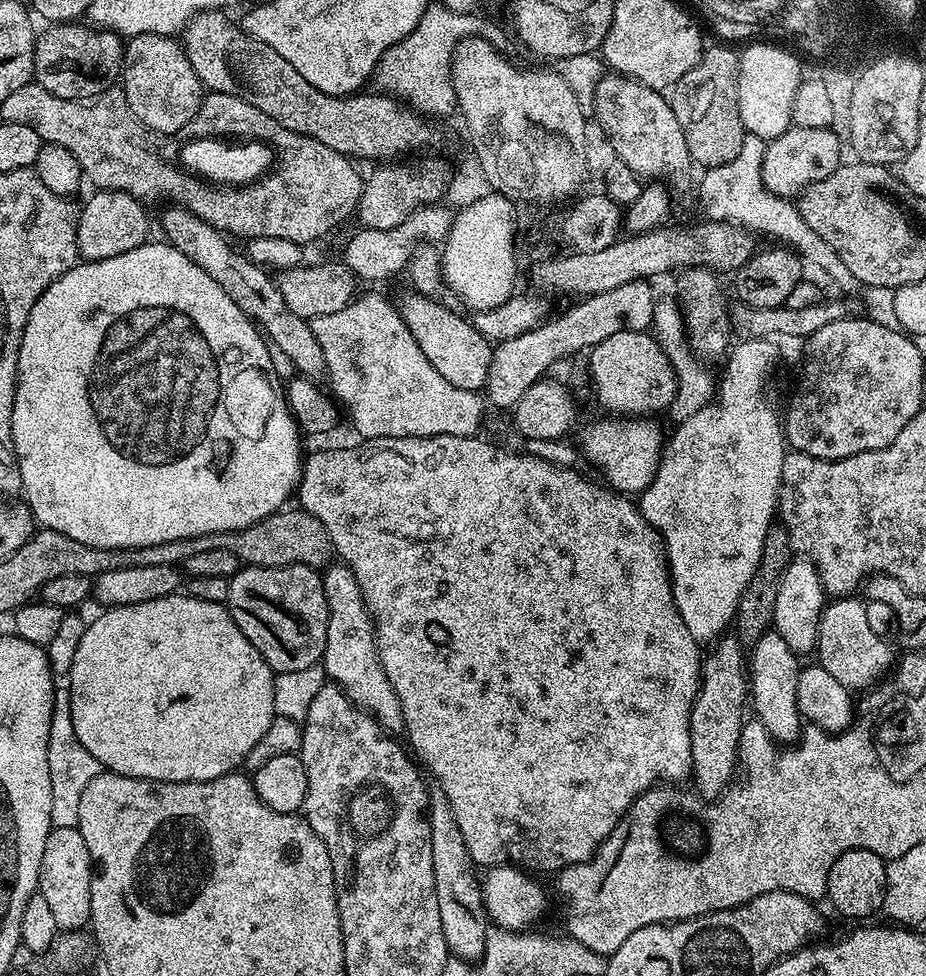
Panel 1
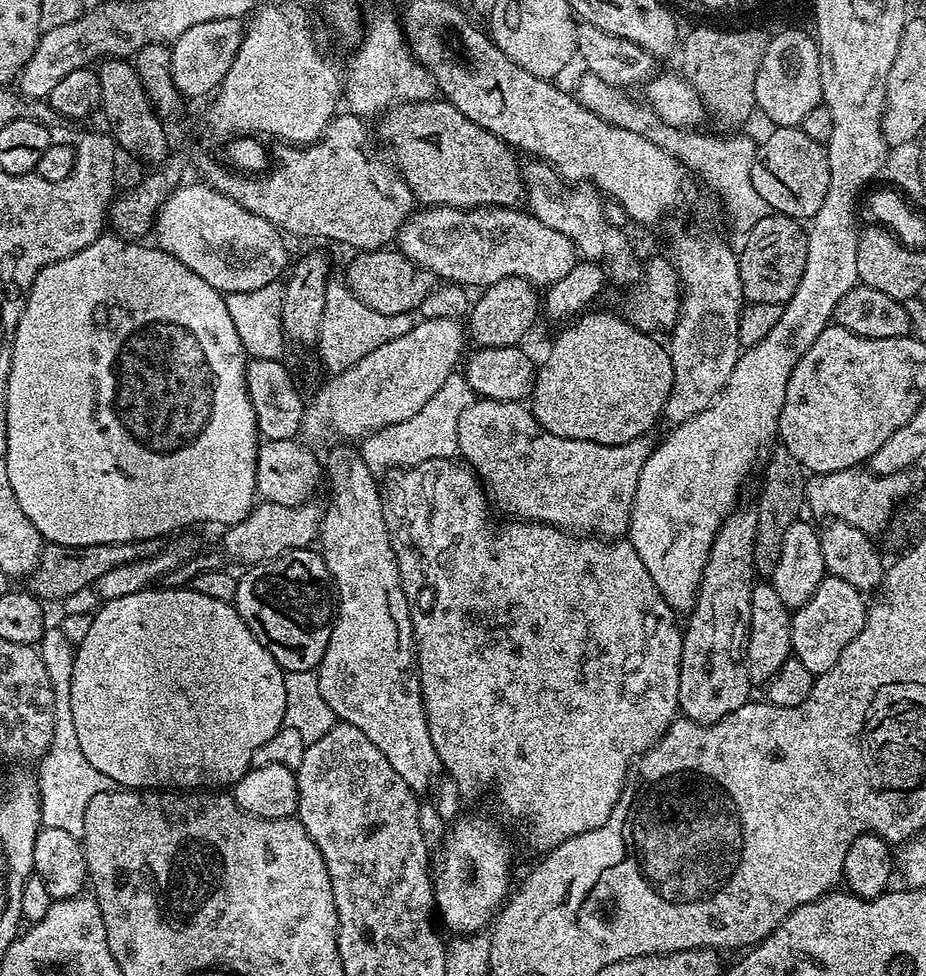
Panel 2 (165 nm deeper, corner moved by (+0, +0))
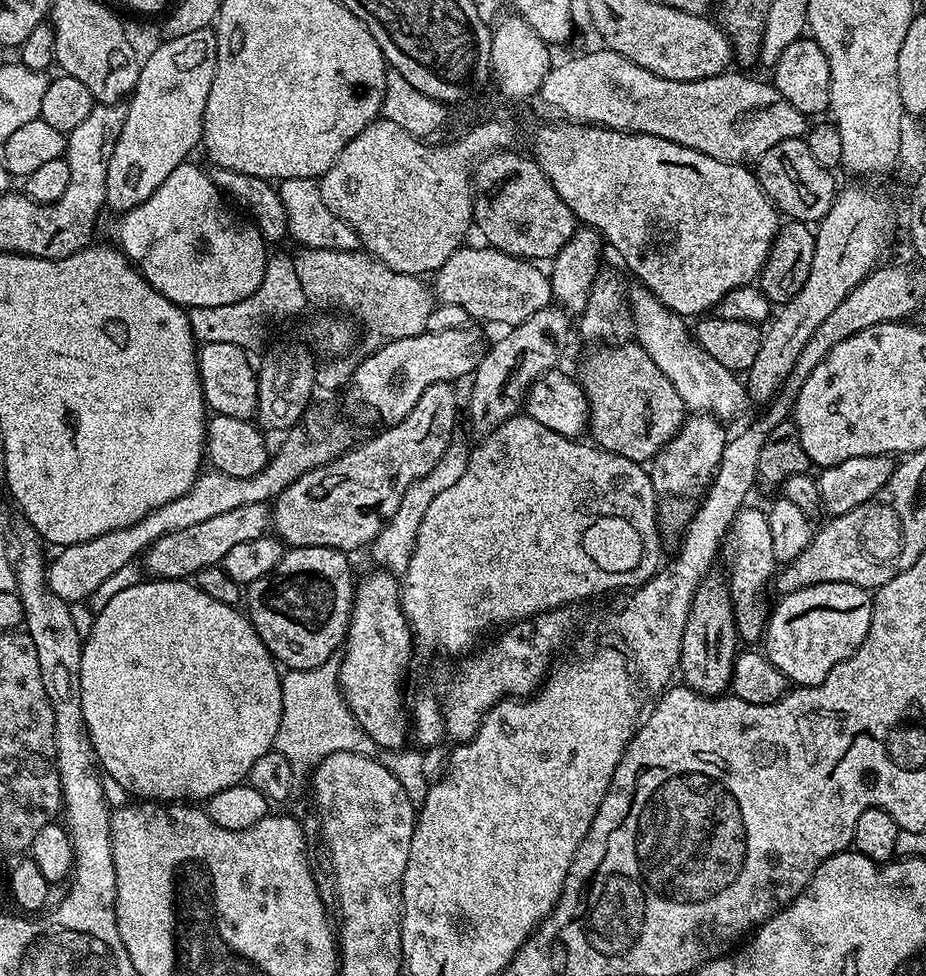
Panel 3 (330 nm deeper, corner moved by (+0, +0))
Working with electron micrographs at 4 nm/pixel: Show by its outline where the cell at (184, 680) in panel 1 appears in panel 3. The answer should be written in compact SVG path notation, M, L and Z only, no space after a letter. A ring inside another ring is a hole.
M148 578L122 590L122 594L114 594L114 598L110 598L110 602L106 602L106 606L102 606L102 610L95 613L90 634L82 640L80 693L82 714L88 727L92 749L96 751L99 767L106 775L114 778L118 786L125 788L129 797L139 798L144 802L207 802L214 794L235 784L245 783L250 774L250 766L254 766L254 762L258 762L262 754L273 751L276 743L282 718L281 679L282 672L277 661L269 654L268 647L256 633L256 628L247 615L239 607L214 602L210 594L202 594L202 590L187 579Z

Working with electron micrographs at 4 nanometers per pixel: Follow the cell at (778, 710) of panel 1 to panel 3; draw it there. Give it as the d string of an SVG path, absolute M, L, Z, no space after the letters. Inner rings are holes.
M751 506L741 508L730 529L731 540L732 561L728 564L728 572L732 577L727 577L726 583L736 609L736 634L743 643L744 640L748 643L745 645L756 646L763 641L770 615L770 600L768 604L768 596L764 591L770 588L770 581L778 571L767 515Z

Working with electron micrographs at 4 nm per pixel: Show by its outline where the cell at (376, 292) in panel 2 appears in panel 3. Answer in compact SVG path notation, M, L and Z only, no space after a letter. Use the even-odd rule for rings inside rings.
M491 246L454 250L431 277L430 288L441 304L462 306L473 321L511 326L526 322L530 314L553 303L549 273L539 263L511 256ZM542 268L542 269L540 269Z

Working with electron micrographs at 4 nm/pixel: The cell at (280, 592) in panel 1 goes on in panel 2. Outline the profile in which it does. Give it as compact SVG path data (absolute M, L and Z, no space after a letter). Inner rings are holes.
M289 548L278 558L253 564L245 572L248 573L244 577L241 575L236 581L234 607L242 622L250 626L254 638L258 638L258 642L262 642L266 650L270 650L285 673L312 672L319 668L322 654L326 654L334 623L334 585L324 557L312 548Z

